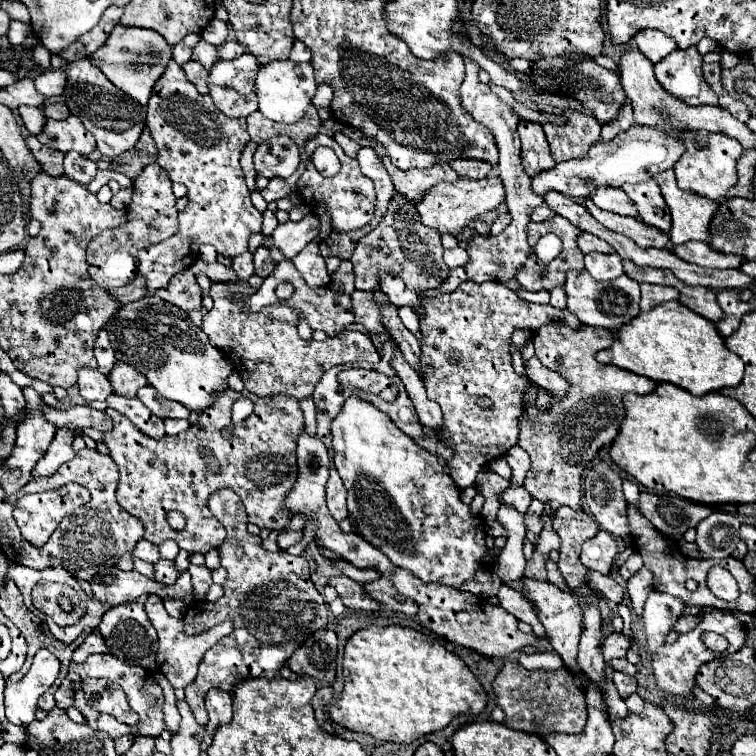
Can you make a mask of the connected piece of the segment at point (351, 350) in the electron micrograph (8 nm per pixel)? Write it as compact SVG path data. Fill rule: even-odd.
M213 282L209 296L213 298L211 312L203 318L203 332L209 336L211 344L219 348L239 372L245 390L255 396L279 396L287 394L297 400L311 396L315 384L321 380L323 372L347 362L379 362L379 352L373 348L373 342L367 334L349 332L343 338L325 338L325 342L317 340L301 340L297 334L297 316L291 308L283 304L265 306L261 312L247 312L243 308L243 296L255 292L245 282L225 284ZM237 292L237 300L231 300L231 294Z

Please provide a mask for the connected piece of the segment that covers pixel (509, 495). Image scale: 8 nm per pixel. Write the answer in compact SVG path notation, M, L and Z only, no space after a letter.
M507 488L503 494L501 494L501 500L505 502L505 504L511 504L513 508L517 508L519 512L527 512L527 508L529 508L529 504L531 504L531 500L533 500L533 496L525 490L525 488Z

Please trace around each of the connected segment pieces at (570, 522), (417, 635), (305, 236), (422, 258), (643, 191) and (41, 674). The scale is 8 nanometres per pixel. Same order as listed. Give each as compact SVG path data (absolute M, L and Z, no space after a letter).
M561 506L553 514L553 530L561 538L559 562L557 562L559 570L563 572L571 590L579 588L583 586L583 576L587 574L587 568L579 562L581 546L585 540L593 538L599 532L599 524L585 512Z
M369 626L357 630L345 644L343 678L343 694L339 702L329 708L329 716L333 718L333 722L387 742L413 742L429 732L443 730L457 714L481 714L487 704L483 686L457 654L431 640L427 634L403 626Z
M307 214L299 222L285 222L275 228L275 232L269 236L271 244L281 250L281 254L291 260L295 258L313 238L319 234L319 218L315 214Z
M395 192L379 226L359 240L351 256L351 262L355 264L355 288L373 292L379 288L379 274L391 274L399 276L413 292L423 294L429 288L441 286L447 278L447 264L441 254L439 230L425 226L417 212L417 204L405 194Z
M655 182L623 184L621 188L637 204L637 210L639 210L645 224L659 228L663 232L669 232L671 216L667 212L667 204L663 204L663 196L661 196L659 186Z
M39 650L23 680L5 688L5 716L11 724L29 726L35 720L37 700L59 674L59 660L49 650Z

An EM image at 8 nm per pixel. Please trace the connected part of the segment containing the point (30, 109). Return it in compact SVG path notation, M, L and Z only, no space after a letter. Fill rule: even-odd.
M19 106L19 116L23 118L23 124L25 128L31 132L31 134L39 134L43 124L45 124L45 116L43 116L43 110L41 108L35 108L35 106Z

